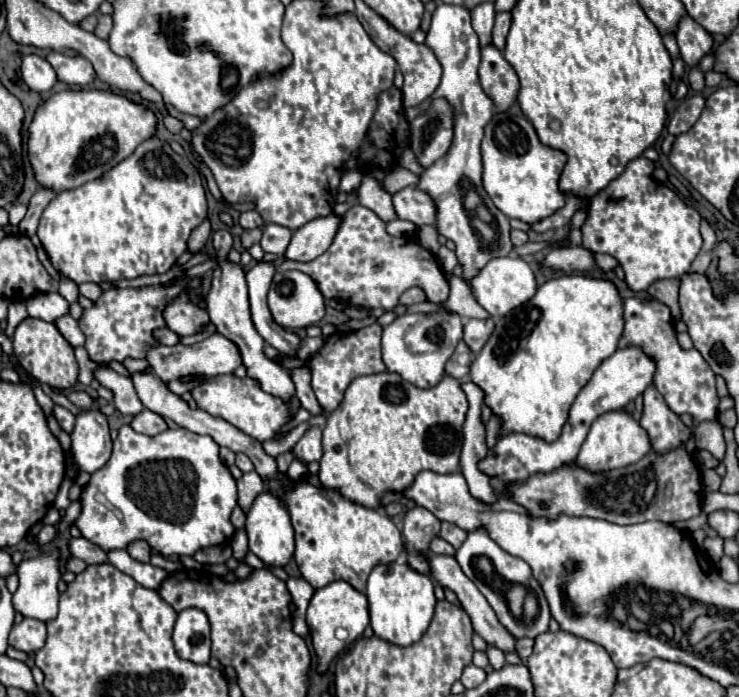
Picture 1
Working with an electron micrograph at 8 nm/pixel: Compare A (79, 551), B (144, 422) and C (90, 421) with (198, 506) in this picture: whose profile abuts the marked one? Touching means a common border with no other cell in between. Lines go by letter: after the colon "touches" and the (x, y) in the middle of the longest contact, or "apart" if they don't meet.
A: touches (95, 544)
B: touches (145, 434)
C: touches (106, 461)

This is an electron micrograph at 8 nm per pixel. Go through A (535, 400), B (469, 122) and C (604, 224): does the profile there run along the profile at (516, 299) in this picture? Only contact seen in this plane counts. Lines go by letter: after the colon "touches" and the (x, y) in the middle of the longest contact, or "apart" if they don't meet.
A: touches (517, 306)
B: touches (487, 262)
C: apart

